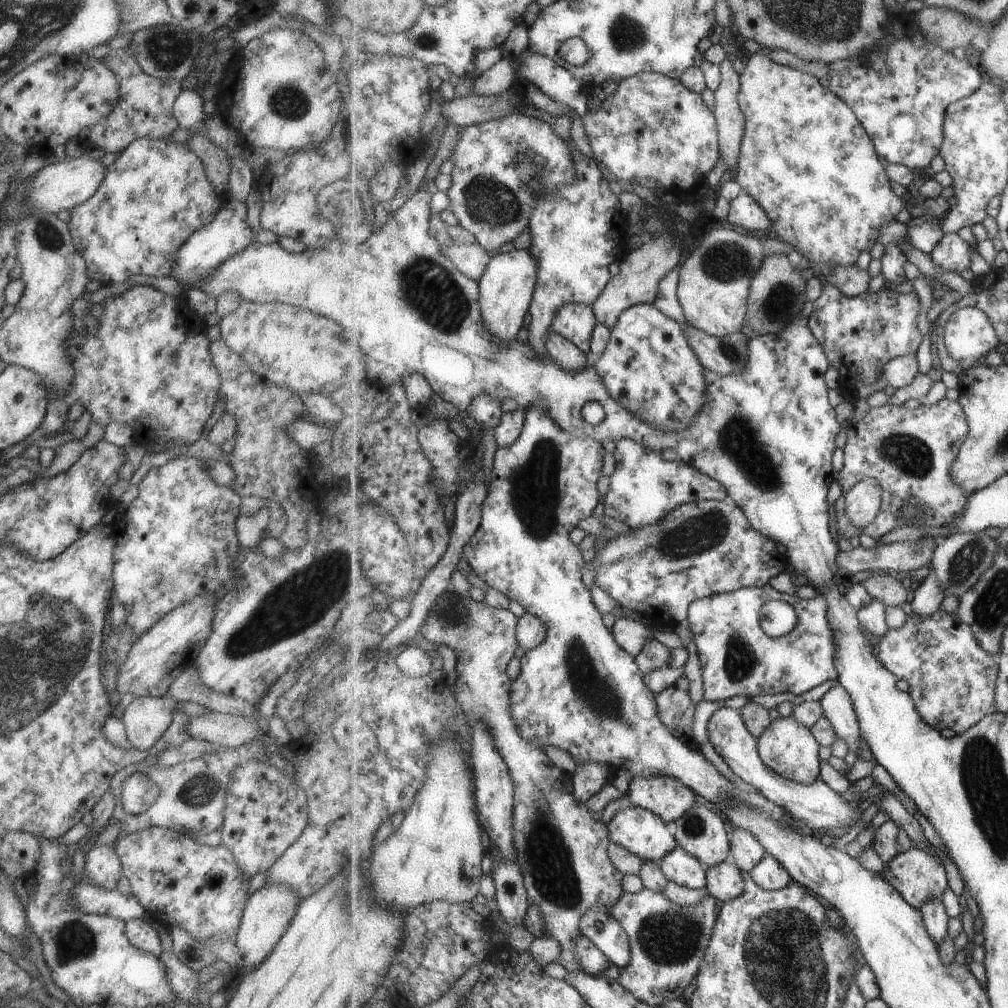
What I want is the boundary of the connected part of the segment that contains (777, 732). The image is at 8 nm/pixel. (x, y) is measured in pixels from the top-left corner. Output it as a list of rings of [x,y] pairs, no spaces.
[[[783,717],[772,721],[767,730],[758,738],[758,748],[761,758],[782,777],[796,783],[812,785],[819,780],[822,760],[819,758],[820,740],[795,717]]]

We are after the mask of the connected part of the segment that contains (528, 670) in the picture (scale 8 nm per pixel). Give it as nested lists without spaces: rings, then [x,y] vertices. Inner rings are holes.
[[[542,405],[530,407],[527,409],[526,415],[527,418],[524,431],[521,433],[520,438],[517,439],[517,442],[508,447],[498,447],[495,453],[493,469],[489,477],[488,495],[481,504],[480,524],[461,552],[461,556],[466,559],[466,562],[471,566],[471,569],[475,572],[477,577],[483,580],[488,586],[504,593],[511,601],[520,602],[529,613],[537,616],[548,628],[547,638],[537,648],[525,652],[522,656],[520,674],[513,681],[510,690],[512,715],[515,722],[517,722],[519,732],[527,740],[534,742],[542,749],[545,748],[545,746],[553,745],[566,750],[575,761],[575,764],[601,763],[605,765],[608,768],[609,780],[614,777],[617,772],[624,770],[627,770],[632,775],[632,781],[635,777],[671,777],[680,780],[685,786],[692,788],[697,794],[703,796],[709,802],[721,806],[721,808],[725,805],[741,801],[742,803],[759,807],[762,811],[765,811],[768,815],[771,815],[782,823],[792,824],[795,819],[791,814],[786,814],[786,810],[782,806],[769,800],[768,797],[762,795],[760,791],[744,791],[736,784],[733,784],[733,782],[719,772],[715,764],[705,755],[689,750],[689,748],[685,746],[685,743],[680,741],[669,728],[663,724],[658,712],[656,694],[650,688],[647,688],[644,675],[640,671],[638,660],[624,648],[621,648],[621,645],[616,641],[613,631],[605,626],[605,622],[603,622],[603,613],[601,614],[601,612],[597,610],[597,606],[593,604],[591,592],[589,592],[588,586],[583,580],[584,567],[587,564],[587,554],[579,550],[578,544],[573,544],[573,540],[569,538],[571,530],[577,527],[579,522],[583,519],[591,516],[593,510],[595,510],[595,506],[597,506],[599,500],[601,500],[601,492],[599,492],[597,482],[599,482],[601,476],[603,476],[603,458],[605,458],[605,454],[607,454],[605,446],[594,438],[576,437],[569,434],[569,432],[563,430],[553,420],[553,417],[550,416],[546,408]]]

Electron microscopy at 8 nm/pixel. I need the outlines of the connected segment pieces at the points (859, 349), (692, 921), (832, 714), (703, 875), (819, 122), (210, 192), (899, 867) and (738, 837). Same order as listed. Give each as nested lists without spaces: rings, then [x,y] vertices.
[[[823,281],[820,297],[813,302],[813,307],[814,309],[809,315],[809,326],[828,354],[831,367],[840,370],[843,376],[840,384],[841,390],[853,389],[854,377],[861,380],[864,385],[872,385],[881,378],[884,366],[891,359],[915,354],[923,342],[923,332],[919,328],[921,302],[913,290],[901,293],[886,288],[876,292],[865,291],[851,297],[845,295],[834,284]]]
[[[645,888],[637,894],[624,892],[611,914],[624,926],[631,949],[620,983],[650,1005],[659,1006],[665,999],[683,1000],[683,992],[695,984],[718,921],[717,897],[709,894],[693,906],[681,906],[664,893]]]
[[[837,682],[819,701],[824,715],[833,723],[838,736],[845,739],[849,743],[850,750],[858,756],[862,734],[859,717],[849,691]]]
[[[678,846],[668,855],[665,855],[661,859],[661,865],[669,881],[690,889],[707,887],[707,867],[683,847]]]
[[[755,53],[750,57],[741,74],[741,82],[739,102],[741,110],[746,116],[746,129],[733,177],[739,181],[745,192],[754,196],[755,200],[769,213],[769,218],[773,221],[773,229],[777,232],[778,238],[791,244],[813,264],[829,264],[831,267],[855,264],[863,250],[870,250],[875,246],[875,242],[879,242],[881,227],[889,221],[895,221],[895,216],[901,212],[901,208],[905,204],[905,200],[901,198],[901,195],[897,196],[891,190],[891,179],[886,167],[883,166],[883,162],[879,160],[881,156],[877,152],[873,137],[865,130],[851,106],[842,98],[835,96],[829,88],[821,86],[819,78],[815,78],[815,76],[804,71],[777,64],[767,54]]]
[[[141,137],[130,142],[104,169],[97,190],[85,202],[70,210],[70,220],[66,223],[76,251],[86,262],[89,280],[106,285],[109,282],[123,282],[131,274],[170,276],[179,247],[193,232],[211,222],[221,206],[200,158],[176,141]]]
[[[912,846],[908,851],[900,852],[895,859],[886,864],[880,876],[890,882],[905,897],[909,904],[922,912],[924,904],[932,899],[941,899],[945,890],[949,889],[947,870],[936,856]]]
[[[732,828],[731,852],[736,865],[744,872],[752,870],[768,855],[765,847],[745,829]]]

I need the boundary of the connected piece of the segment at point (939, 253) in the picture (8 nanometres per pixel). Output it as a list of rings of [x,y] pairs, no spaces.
[[[947,233],[931,253],[934,263],[945,271],[965,272],[971,266],[973,248],[956,233]]]

